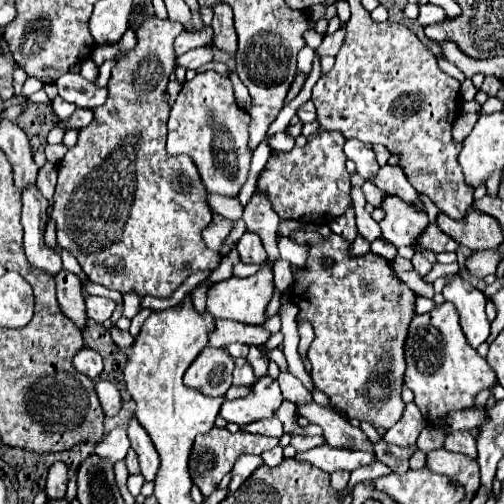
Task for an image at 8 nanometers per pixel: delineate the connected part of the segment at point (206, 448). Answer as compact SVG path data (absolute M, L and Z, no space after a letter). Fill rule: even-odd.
M213 427L209 433L201 435L195 439L195 445L191 449L191 457L189 457L189 473L193 483L201 489L203 497L207 499L211 495L211 491L219 485L219 481L233 469L235 461L243 455L261 455L273 447L279 445L277 437L265 437L265 435L251 435L245 431L237 431L237 433L229 433L227 429L217 429Z

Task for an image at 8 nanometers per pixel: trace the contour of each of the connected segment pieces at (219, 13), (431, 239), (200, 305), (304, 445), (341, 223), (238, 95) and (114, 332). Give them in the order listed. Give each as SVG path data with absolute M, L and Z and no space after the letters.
M215 3L213 5L213 23L211 23L215 35L215 47L227 51L227 53L235 53L235 27L233 27L233 11L229 5L223 3Z
M427 225L425 231L419 235L419 239L415 241L415 247L421 251L441 253L441 251L455 251L457 243L451 237L447 237L437 225Z
M209 283L207 285L199 285L193 293L191 293L191 297L193 297L193 305L195 305L195 309L197 311L205 311L205 301L207 301L207 291L209 291Z
M315 435L315 437L293 437L291 439L291 445L297 451L307 451L307 449L317 447L317 445L323 445L323 437L321 435Z
M353 206L349 207L341 217L335 218L335 220L331 221L329 227L334 234L342 236L346 241L352 244L357 237Z
M229 71L229 75L227 75L229 79L231 79L231 83L233 83L233 89L235 89L235 99L237 99L237 103L245 103L247 105L247 109L249 109L249 97L247 97L247 87L239 81L239 77L235 77L235 71Z
M111 327L109 333L111 333L111 337L113 337L113 341L115 341L117 347L123 347L123 349L127 349L127 351L131 349L131 345L133 345L133 337L131 337L129 331L119 331L117 327Z

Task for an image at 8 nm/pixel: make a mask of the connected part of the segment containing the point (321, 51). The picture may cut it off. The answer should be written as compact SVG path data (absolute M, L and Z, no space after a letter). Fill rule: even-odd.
M341 27L341 29L337 29L335 33L331 33L331 35L325 35L325 39L323 39L323 43L315 49L315 53L319 55L319 57L327 57L327 55L337 55L337 51L341 49L341 45L343 45L343 33L345 33L345 27Z

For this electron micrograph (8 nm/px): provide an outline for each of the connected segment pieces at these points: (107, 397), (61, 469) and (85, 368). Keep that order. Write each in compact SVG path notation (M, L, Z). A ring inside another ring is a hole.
M97 381L95 389L97 389L97 395L99 395L99 401L101 401L101 407L103 407L105 415L115 417L119 413L119 409L121 409L121 393L119 393L119 389L111 381Z
M55 463L49 469L45 493L51 501L59 501L59 499L65 499L65 491L67 491L67 465L65 463Z
M81 349L77 355L75 355L75 369L83 375L87 375L89 379L95 379L101 375L103 371L103 359L101 355L97 355L97 351L93 349Z

